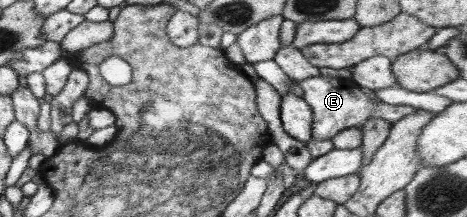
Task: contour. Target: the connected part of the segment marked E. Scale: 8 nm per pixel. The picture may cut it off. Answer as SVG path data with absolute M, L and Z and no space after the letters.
M326 75L309 77L297 82L302 88L303 98L313 111L311 137L325 140L332 139L339 131L349 127L362 127L370 118L382 118L390 124L416 113L411 105L390 105L384 102L373 102L371 97L360 89L351 78L338 79Z

